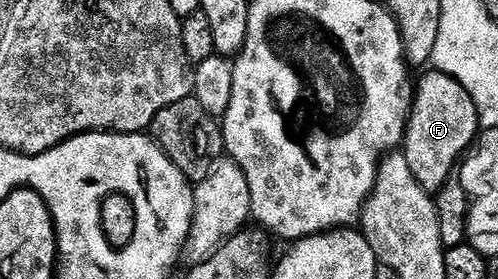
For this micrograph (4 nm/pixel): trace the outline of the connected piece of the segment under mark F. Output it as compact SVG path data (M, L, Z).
M430 70L422 81L419 79L404 141L404 155L418 185L431 194L445 188L455 175L456 165L467 155L479 132L476 102L472 102L468 90L464 90L456 78Z

